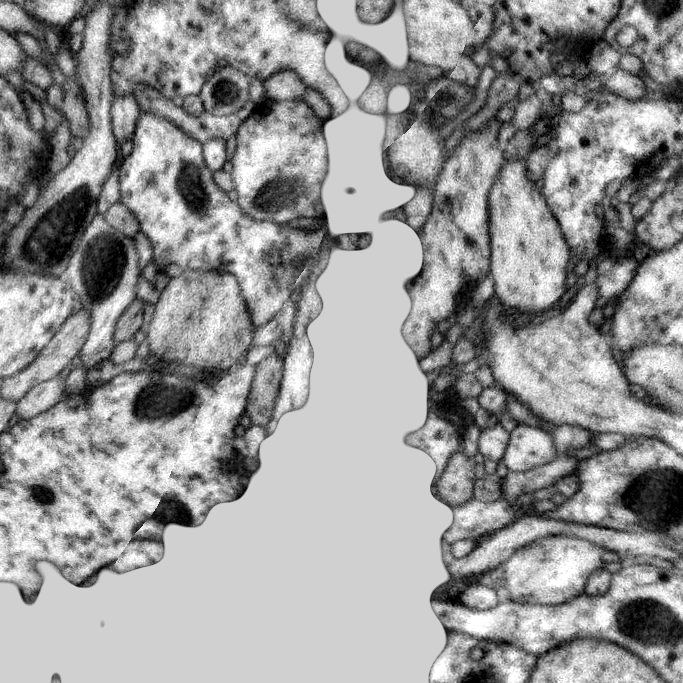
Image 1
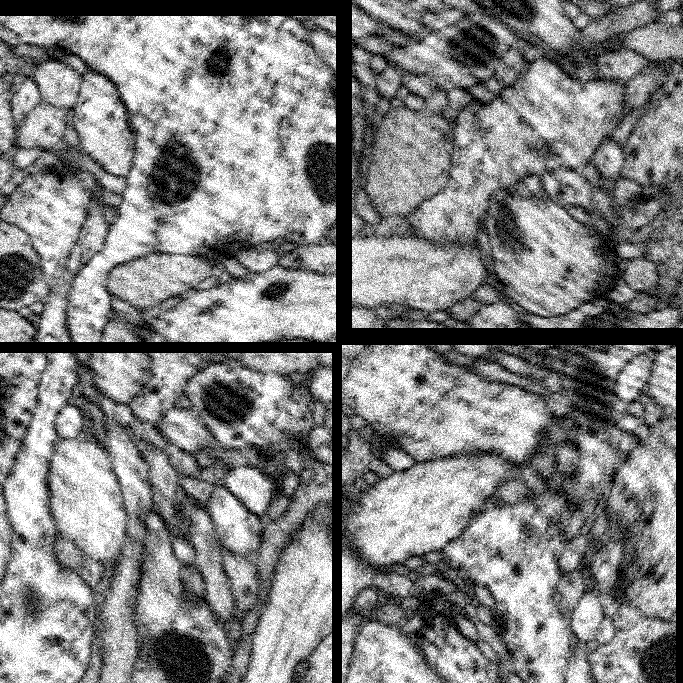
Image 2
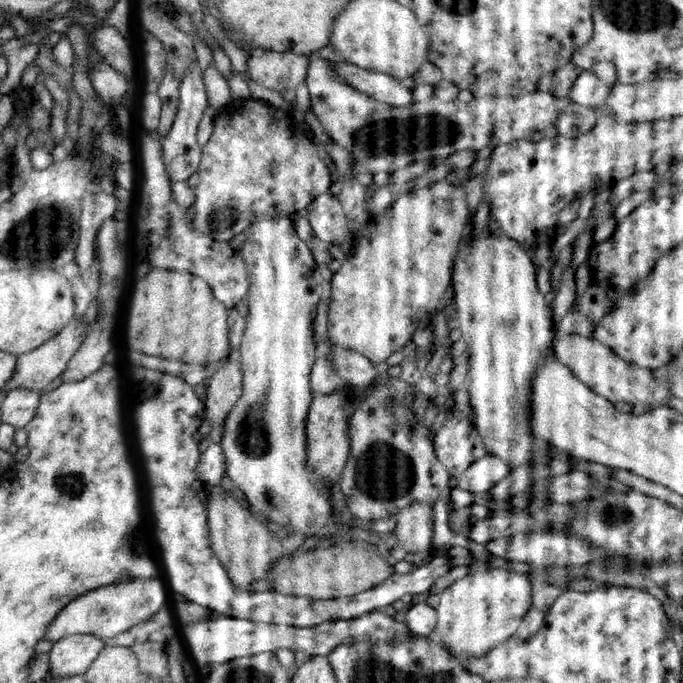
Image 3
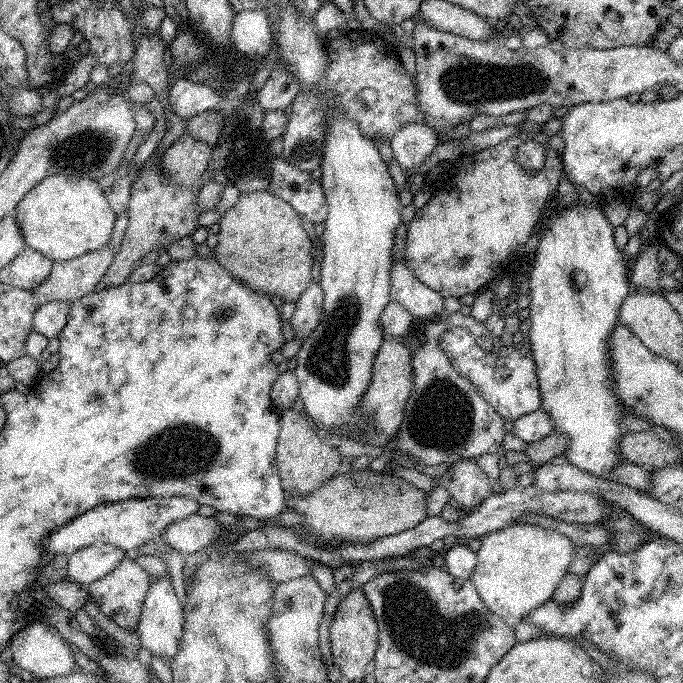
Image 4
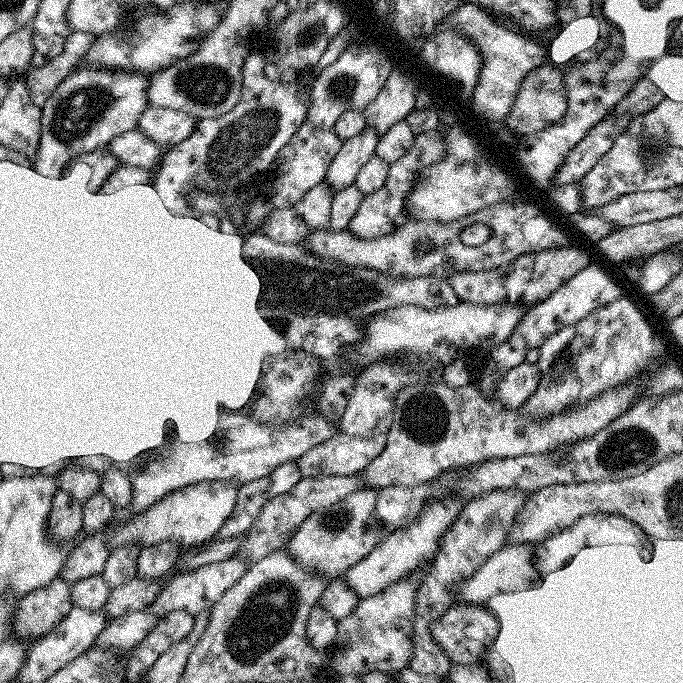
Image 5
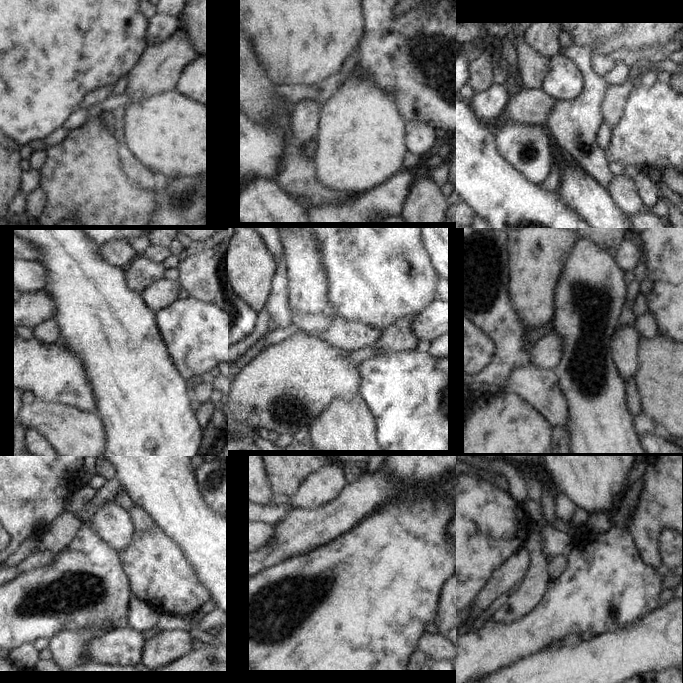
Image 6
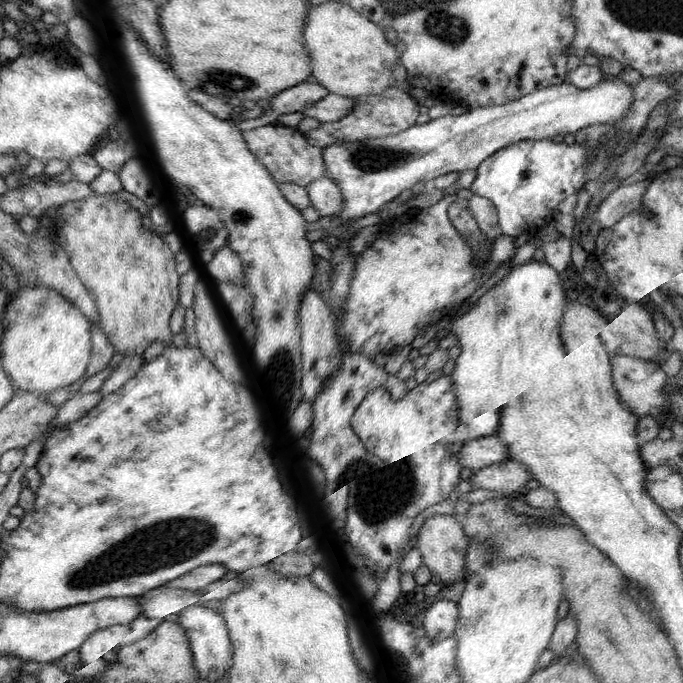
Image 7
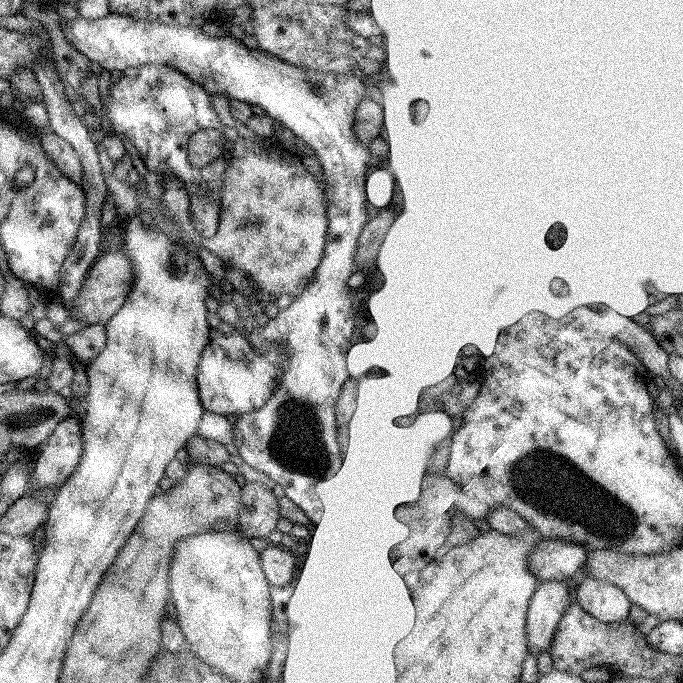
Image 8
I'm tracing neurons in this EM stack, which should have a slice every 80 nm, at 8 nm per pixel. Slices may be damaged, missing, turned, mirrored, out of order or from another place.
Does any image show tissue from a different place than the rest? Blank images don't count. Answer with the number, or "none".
5

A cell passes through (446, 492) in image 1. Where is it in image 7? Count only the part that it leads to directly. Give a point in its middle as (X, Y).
(442, 543)

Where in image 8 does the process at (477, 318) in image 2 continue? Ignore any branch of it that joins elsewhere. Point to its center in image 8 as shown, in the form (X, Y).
(367, 120)

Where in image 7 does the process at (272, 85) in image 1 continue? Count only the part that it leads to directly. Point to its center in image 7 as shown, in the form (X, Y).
(286, 103)

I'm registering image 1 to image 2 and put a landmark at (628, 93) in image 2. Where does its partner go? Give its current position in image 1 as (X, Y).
(139, 93)

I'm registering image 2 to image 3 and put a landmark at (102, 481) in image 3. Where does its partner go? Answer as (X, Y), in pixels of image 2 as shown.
(222, 93)

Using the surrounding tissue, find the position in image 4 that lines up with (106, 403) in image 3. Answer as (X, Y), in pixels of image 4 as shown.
(134, 317)

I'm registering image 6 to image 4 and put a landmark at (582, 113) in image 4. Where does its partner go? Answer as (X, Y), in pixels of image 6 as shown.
(635, 609)

